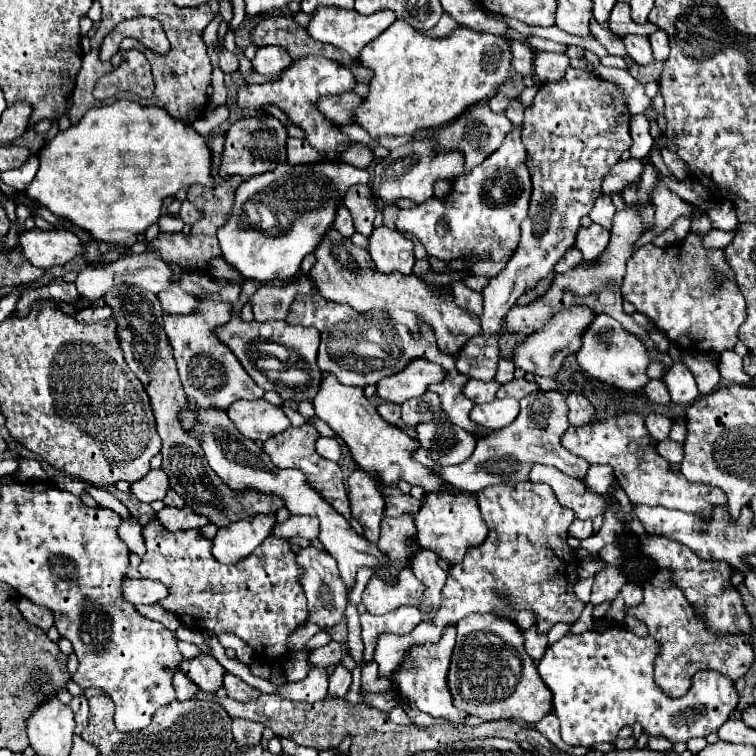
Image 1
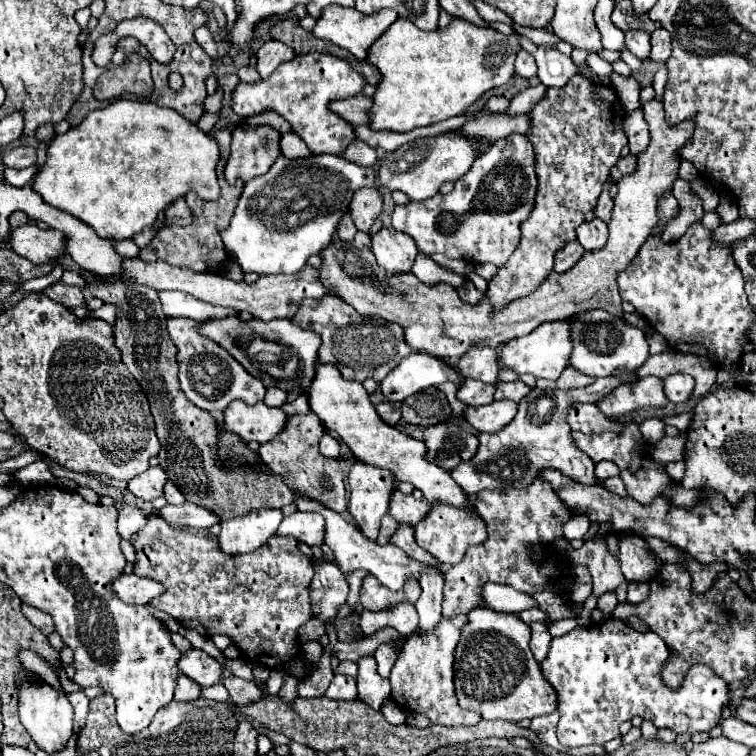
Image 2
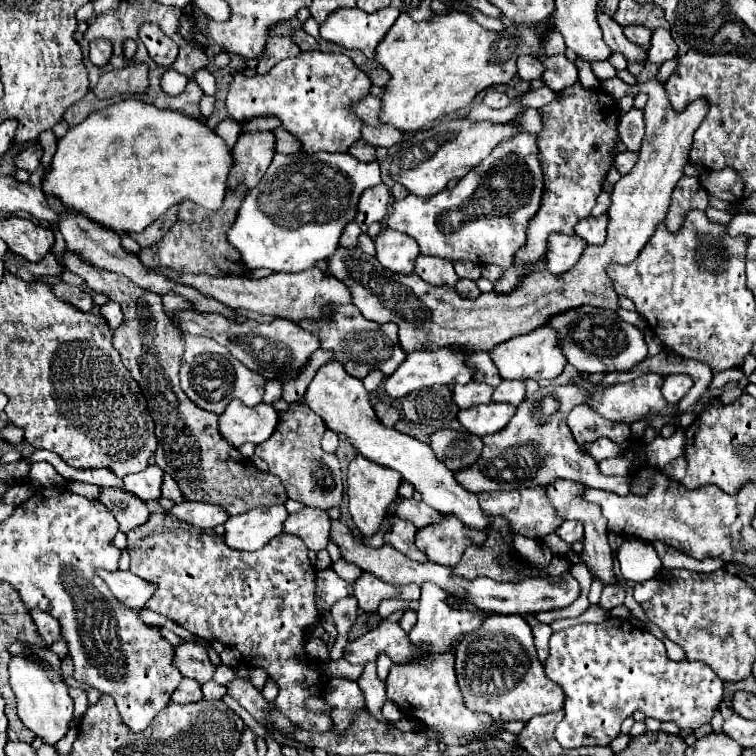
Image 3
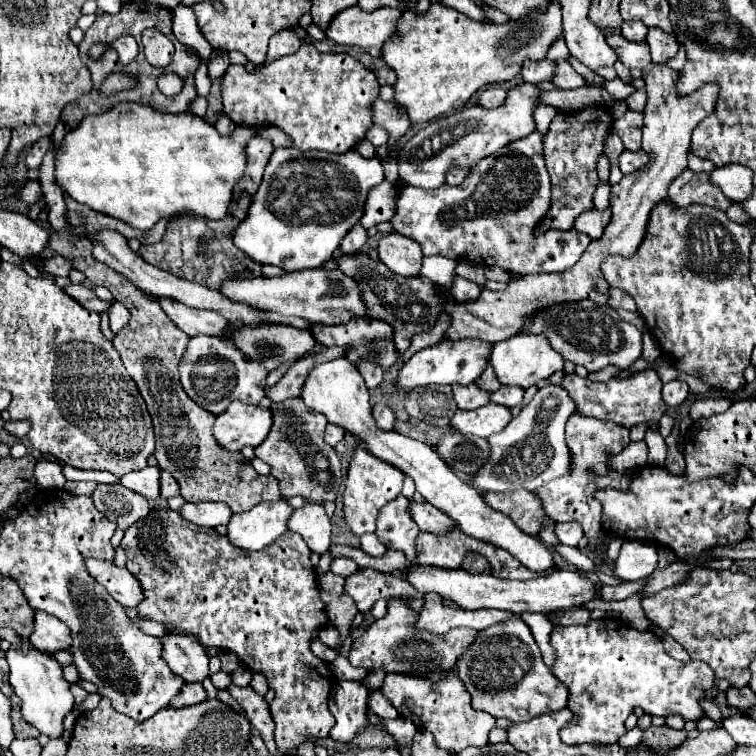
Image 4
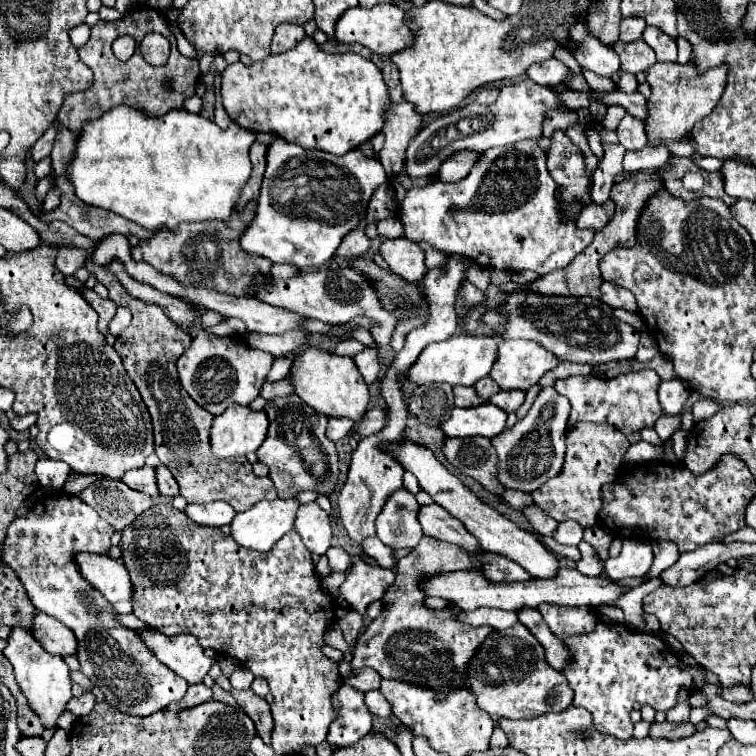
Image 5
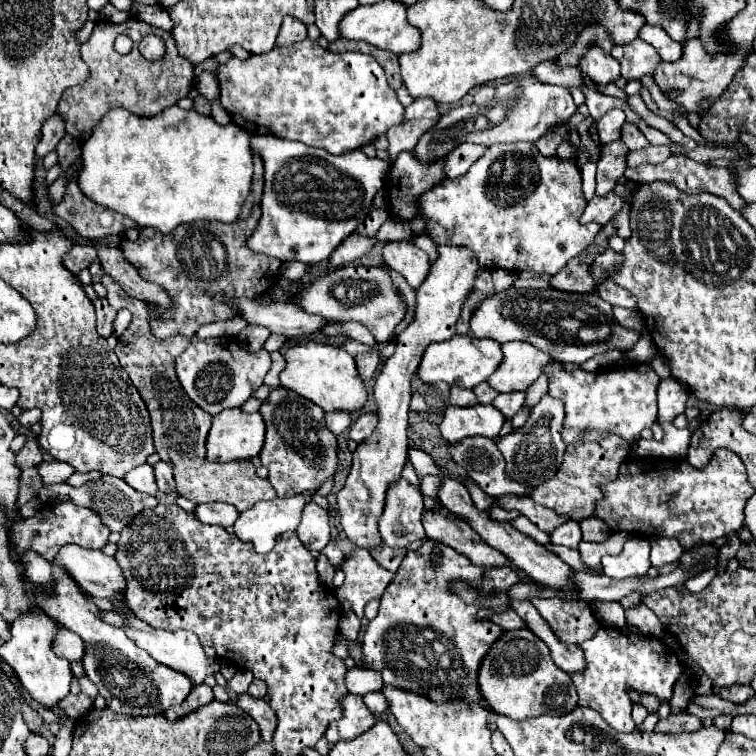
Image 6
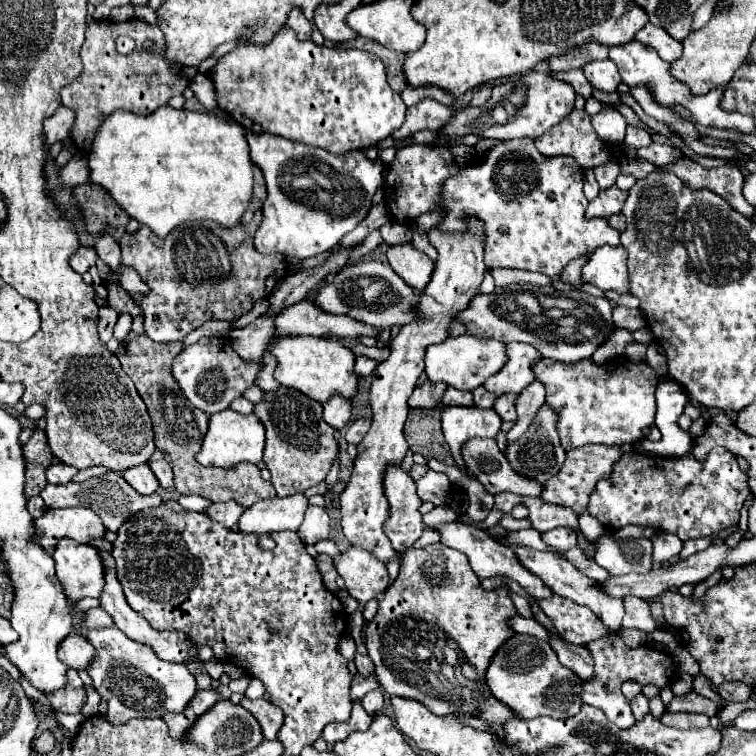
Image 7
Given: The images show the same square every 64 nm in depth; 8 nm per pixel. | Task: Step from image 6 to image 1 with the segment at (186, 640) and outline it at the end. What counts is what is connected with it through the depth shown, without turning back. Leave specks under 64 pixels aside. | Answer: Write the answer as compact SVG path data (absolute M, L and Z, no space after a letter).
M202 654L194 660L182 660L180 670L186 672L186 676L204 692L220 690L222 676L226 672L210 654Z

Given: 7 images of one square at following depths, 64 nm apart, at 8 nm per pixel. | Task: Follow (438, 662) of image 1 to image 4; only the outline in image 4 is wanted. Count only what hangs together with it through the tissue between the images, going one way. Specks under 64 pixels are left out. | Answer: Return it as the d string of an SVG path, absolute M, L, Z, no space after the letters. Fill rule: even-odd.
M426 594L424 606L420 610L420 618L416 624L418 632L432 632L432 634L444 634L452 628L470 628L470 630L482 630L492 624L508 620L510 612L496 612L496 610L456 610L444 604L440 594ZM388 672L380 690L396 706L400 716L432 732L438 748L444 748L448 752L460 752L468 746L488 744L488 732L494 728L494 718L470 706L470 696L464 690L464 684L458 680L456 672L444 672L444 678L440 680Z

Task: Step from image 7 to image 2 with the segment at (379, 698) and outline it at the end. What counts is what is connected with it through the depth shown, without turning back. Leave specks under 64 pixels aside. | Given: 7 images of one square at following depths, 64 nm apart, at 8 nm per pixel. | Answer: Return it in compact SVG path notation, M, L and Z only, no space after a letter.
M388 702L384 708L382 708L382 714L386 716L386 720L390 724L404 724L406 722L406 712L396 704L396 702Z

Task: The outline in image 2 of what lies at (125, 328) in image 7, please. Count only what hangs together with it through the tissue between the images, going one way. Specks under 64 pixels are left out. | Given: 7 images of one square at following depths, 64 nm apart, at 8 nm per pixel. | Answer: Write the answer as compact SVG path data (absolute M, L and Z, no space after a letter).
M104 304L98 310L90 310L86 314L86 318L100 318L100 320L106 320L108 324L114 324L116 322L116 308L112 304Z

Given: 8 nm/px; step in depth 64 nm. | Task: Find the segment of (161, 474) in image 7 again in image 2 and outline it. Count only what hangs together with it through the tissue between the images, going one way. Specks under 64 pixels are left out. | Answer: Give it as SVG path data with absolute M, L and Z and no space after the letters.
M168 482L168 484L164 486L164 498L166 498L168 504L182 504L182 502L184 502L182 492L180 492L172 482Z

